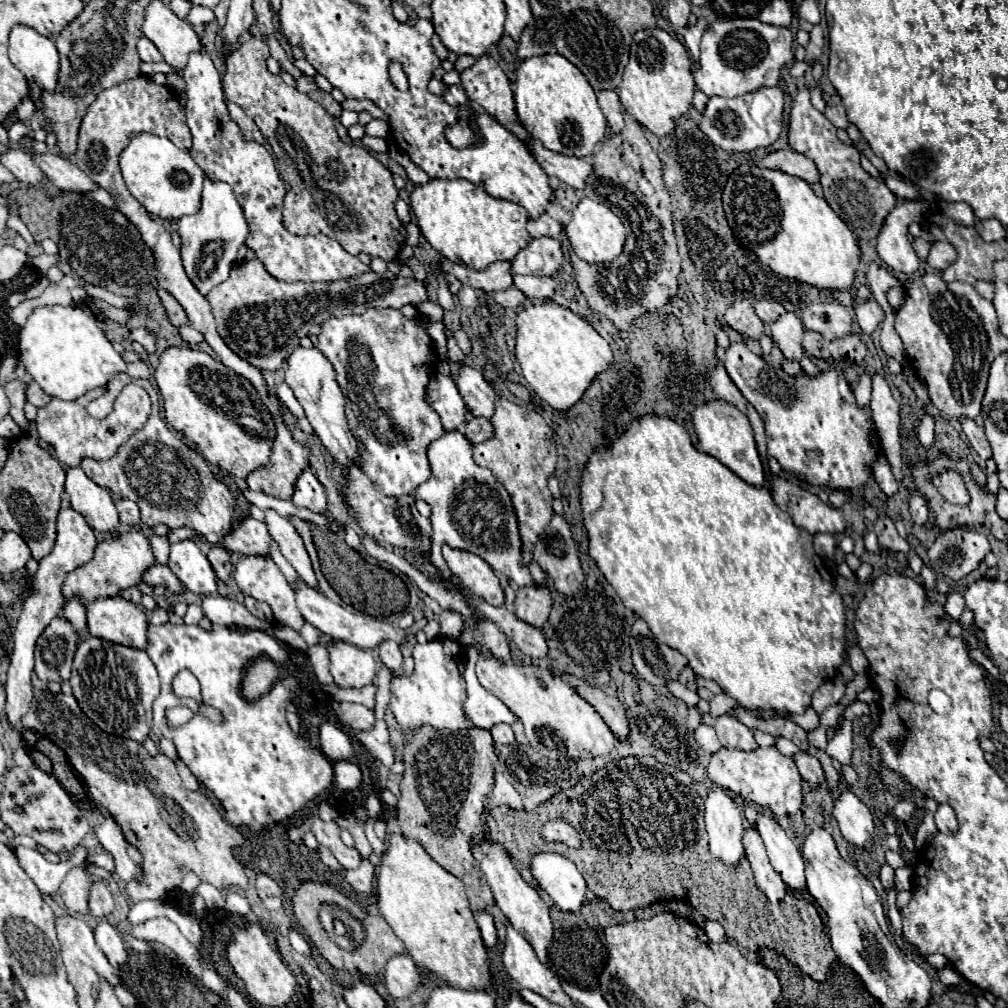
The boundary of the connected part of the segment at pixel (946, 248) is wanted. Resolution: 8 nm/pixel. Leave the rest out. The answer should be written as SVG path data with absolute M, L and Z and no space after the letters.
M938 241L938 243L932 243L932 249L930 249L930 255L926 259L926 263L938 271L944 271L952 261L956 261L956 249L946 243L946 241Z

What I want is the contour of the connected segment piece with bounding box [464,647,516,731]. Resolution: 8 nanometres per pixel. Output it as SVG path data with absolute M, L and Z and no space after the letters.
M466 647L466 689L468 699L464 703L464 715L468 717L468 723L478 729L490 729L498 723L514 723L516 717L510 713L510 709L492 693L488 693L476 679L474 663L478 659L476 647Z

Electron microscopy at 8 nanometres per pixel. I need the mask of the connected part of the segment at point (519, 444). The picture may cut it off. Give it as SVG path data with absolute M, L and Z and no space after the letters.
M496 399L496 413L490 421L496 435L490 441L474 445L474 461L482 467L488 467L498 477L498 481L506 485L516 509L524 551L532 551L538 535L544 531L554 513L552 493L546 483L546 479L556 469L554 433L534 409L520 407L506 399Z

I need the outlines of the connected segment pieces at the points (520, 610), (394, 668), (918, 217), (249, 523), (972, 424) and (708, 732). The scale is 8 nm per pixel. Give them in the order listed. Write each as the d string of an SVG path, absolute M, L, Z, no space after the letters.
M528 585L520 587L516 591L516 617L534 625L542 627L548 621L548 615L552 611L552 595L546 585Z
M382 641L380 643L380 659L394 675L400 673L402 663L404 663L404 657L402 657L402 651L400 651L400 643L396 643L396 641Z
M905 200L888 213L878 233L876 249L882 263L886 263L892 271L912 275L918 269L920 261L908 241L908 225L913 222L924 223L928 212L926 202Z
M246 517L228 531L228 537L224 537L219 545L232 553L264 553L264 555L268 555L270 539L271 536L264 522Z
M960 417L960 425L962 425L962 431L966 433L968 441L972 443L974 451L982 457L982 459L990 459L992 457L992 449L990 449L990 443L984 435L984 427L978 425L974 419L970 417Z
M700 725L694 733L696 733L696 741L698 741L698 745L704 747L706 751L716 753L716 751L722 747L720 741L718 741L718 737L716 737L716 731L714 731L712 727L708 727L708 725Z

